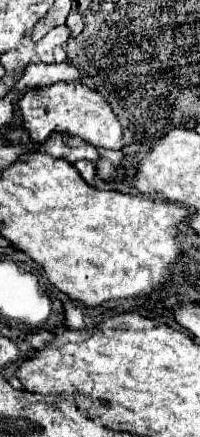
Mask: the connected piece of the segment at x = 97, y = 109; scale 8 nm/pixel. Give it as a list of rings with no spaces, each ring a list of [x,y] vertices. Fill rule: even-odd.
[[[55,83],[39,91],[25,93],[19,103],[23,113],[23,127],[35,143],[43,143],[54,133],[60,133],[79,137],[97,149],[123,149],[123,129],[117,115],[113,113],[109,103],[87,85]]]

